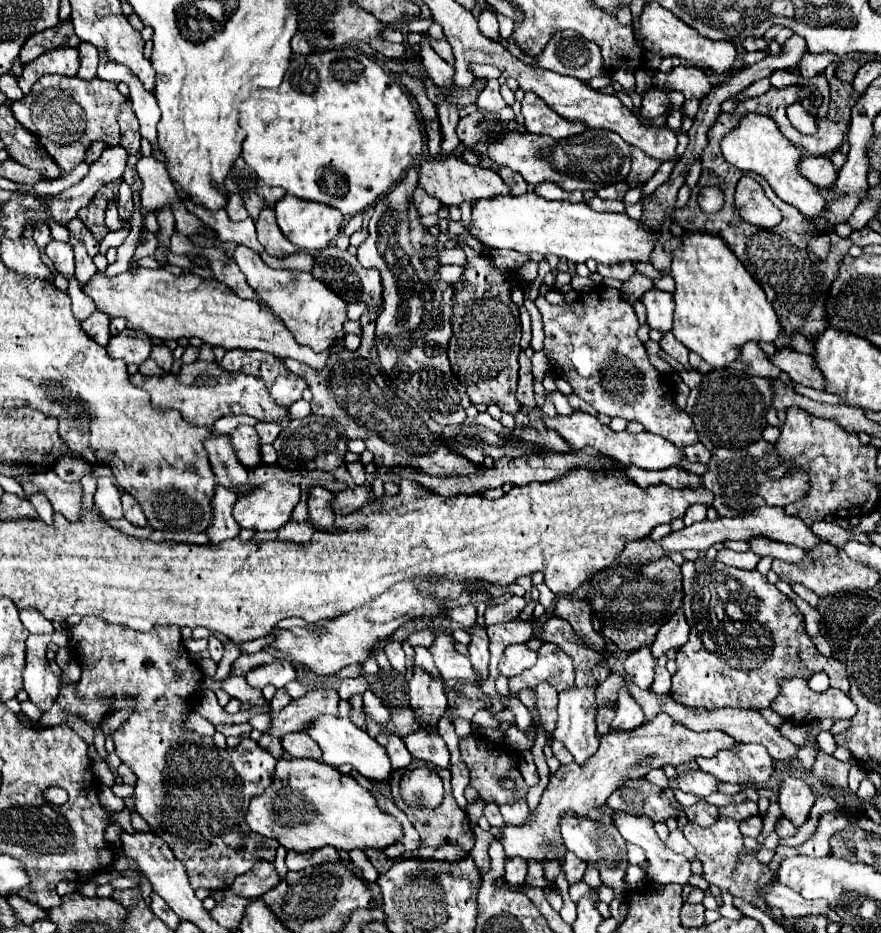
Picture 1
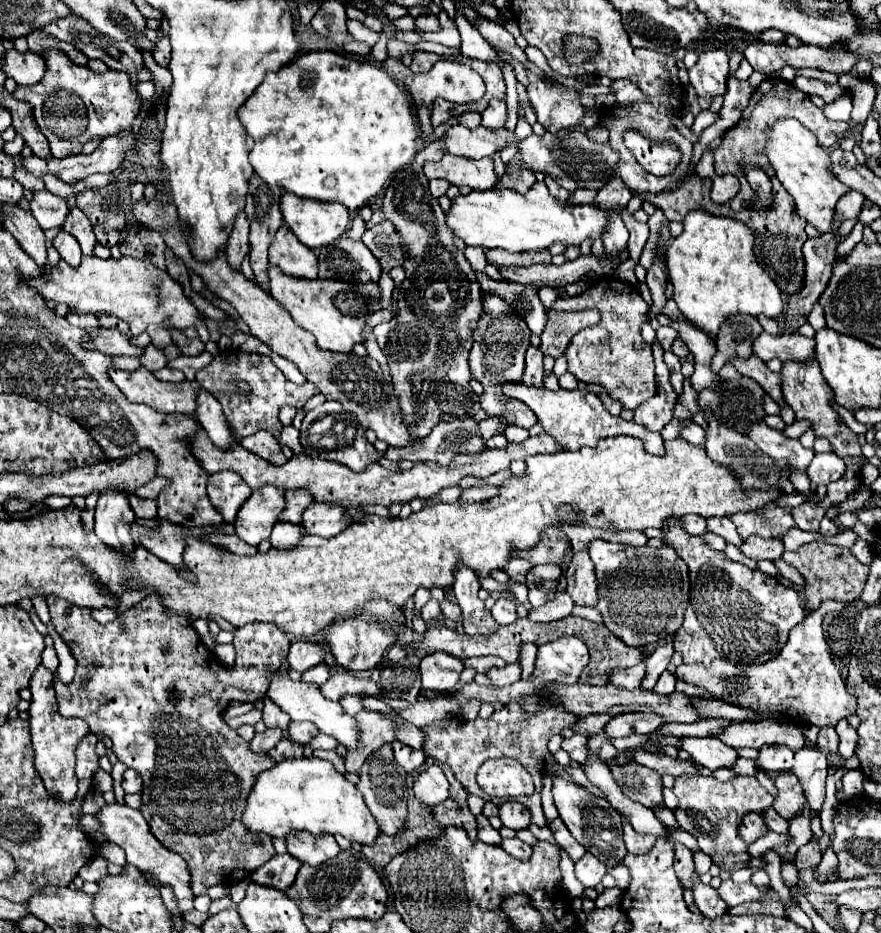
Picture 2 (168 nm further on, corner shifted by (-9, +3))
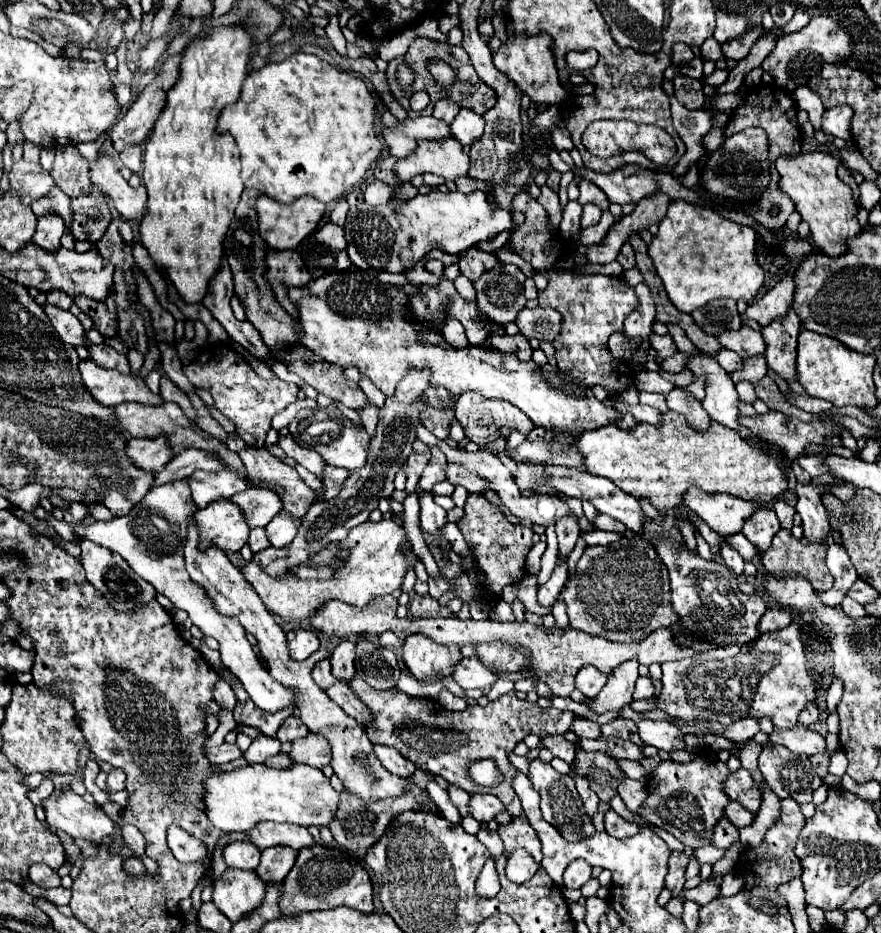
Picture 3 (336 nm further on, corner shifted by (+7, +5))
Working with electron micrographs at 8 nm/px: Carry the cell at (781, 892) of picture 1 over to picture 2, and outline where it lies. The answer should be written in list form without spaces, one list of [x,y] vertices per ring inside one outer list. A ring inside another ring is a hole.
[[[724,880],[718,888],[718,894],[720,898],[728,904],[728,908],[734,908],[738,904],[744,904],[748,900],[756,900],[760,898],[762,894],[766,892],[766,886],[764,888],[756,888],[752,882],[746,882],[746,884],[734,884],[732,880]]]

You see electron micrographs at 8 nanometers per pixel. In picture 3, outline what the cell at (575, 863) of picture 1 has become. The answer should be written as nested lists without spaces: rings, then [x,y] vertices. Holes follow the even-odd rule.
[[[574,860],[568,864],[564,872],[564,886],[566,888],[582,888],[592,878],[592,866],[586,860]]]

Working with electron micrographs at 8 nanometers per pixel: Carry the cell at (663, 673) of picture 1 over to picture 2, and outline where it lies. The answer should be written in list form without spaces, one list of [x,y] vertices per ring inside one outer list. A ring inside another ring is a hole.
[[[666,670],[666,672],[660,674],[660,678],[658,678],[656,686],[654,686],[654,692],[656,694],[672,694],[674,686],[676,686],[676,676]]]

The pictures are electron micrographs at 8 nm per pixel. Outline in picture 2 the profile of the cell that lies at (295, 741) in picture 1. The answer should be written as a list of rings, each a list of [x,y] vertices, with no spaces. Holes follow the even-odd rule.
[[[292,722],[290,724],[290,738],[298,744],[308,744],[318,734],[318,728],[312,722]]]

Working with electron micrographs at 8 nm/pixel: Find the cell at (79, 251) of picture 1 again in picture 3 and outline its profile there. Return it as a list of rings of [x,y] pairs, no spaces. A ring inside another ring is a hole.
[[[52,188],[52,192],[48,196],[44,196],[42,200],[36,200],[36,204],[32,204],[32,212],[36,216],[42,216],[46,212],[54,212],[54,214],[62,216],[66,228],[68,228],[68,220],[72,220],[70,200],[68,200],[68,196],[60,188]]]

